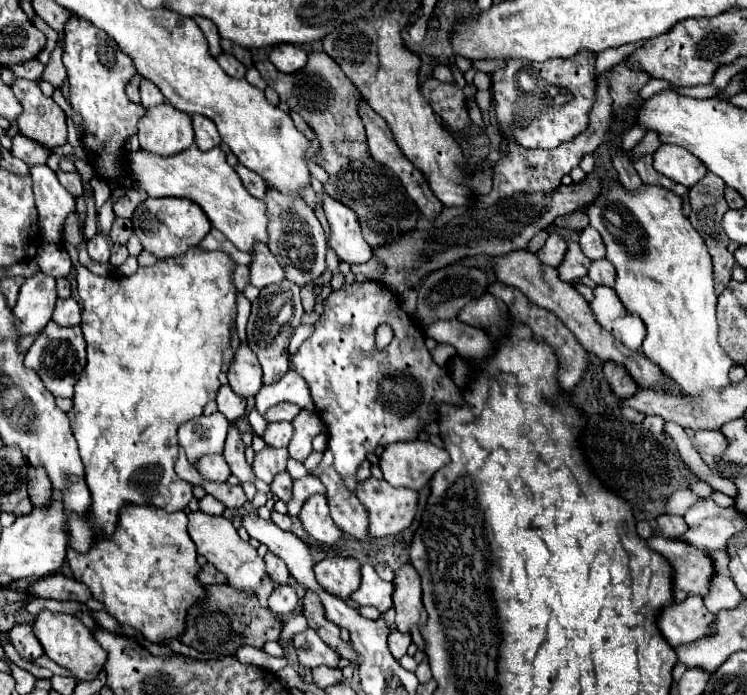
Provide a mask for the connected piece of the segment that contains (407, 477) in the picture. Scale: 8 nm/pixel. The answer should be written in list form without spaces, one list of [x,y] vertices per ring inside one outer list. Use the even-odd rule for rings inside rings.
[[[412,440],[386,446],[380,456],[380,468],[384,480],[390,486],[404,486],[420,492],[432,480],[432,476],[450,462],[450,454],[432,442]]]

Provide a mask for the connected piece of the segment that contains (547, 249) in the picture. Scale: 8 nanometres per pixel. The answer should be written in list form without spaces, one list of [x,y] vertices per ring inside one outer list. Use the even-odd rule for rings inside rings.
[[[550,234],[550,238],[548,238],[546,244],[536,252],[536,256],[540,258],[542,264],[556,268],[556,266],[562,262],[564,252],[566,252],[564,240],[562,240],[560,236],[556,236],[556,234]]]

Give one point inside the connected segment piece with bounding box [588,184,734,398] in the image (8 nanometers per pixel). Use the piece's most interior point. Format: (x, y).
(664, 274)

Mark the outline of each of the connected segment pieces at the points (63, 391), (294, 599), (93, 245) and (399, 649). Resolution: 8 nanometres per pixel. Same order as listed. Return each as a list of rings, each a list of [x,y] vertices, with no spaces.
[[[48,322],[44,326],[42,334],[32,344],[32,348],[28,350],[28,354],[24,358],[24,366],[36,370],[54,396],[72,398],[74,384],[80,380],[80,374],[86,366],[86,340],[82,336],[82,328],[80,326],[60,328],[58,324]]]
[[[280,586],[280,590],[274,590],[270,594],[268,604],[270,604],[272,612],[284,614],[284,612],[292,612],[296,606],[300,606],[302,600],[300,600],[300,596],[296,594],[296,590],[292,586]]]
[[[96,234],[92,240],[86,242],[86,250],[96,262],[110,262],[110,242],[106,236]]]
[[[392,630],[392,634],[388,636],[388,648],[390,648],[390,652],[392,652],[392,656],[394,656],[396,660],[406,654],[410,642],[412,642],[412,640],[410,640],[410,634],[402,634],[402,632],[398,632],[398,630]]]

